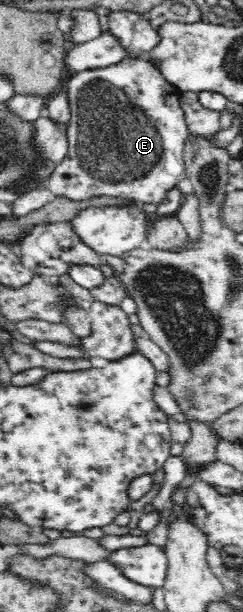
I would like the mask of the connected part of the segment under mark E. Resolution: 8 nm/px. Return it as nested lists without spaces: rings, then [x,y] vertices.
[[[127,57],[119,64],[79,71],[65,82],[71,108],[67,122],[68,151],[47,178],[45,187],[55,196],[71,200],[108,195],[160,204],[168,191],[186,178],[182,152],[190,134],[184,121],[185,113],[179,105],[180,91],[167,82],[152,63],[139,57]]]

